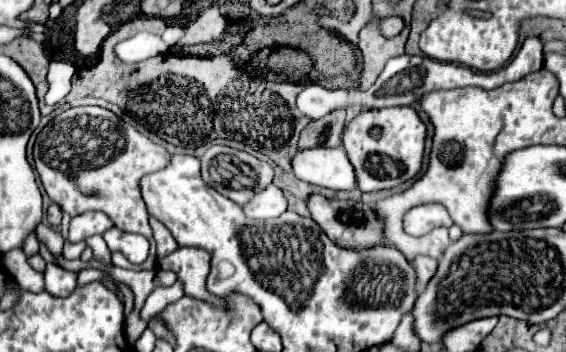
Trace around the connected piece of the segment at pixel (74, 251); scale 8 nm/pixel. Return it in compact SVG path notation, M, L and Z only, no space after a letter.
M64 243L64 253L62 257L64 259L78 259L82 255L82 251L86 249L86 243Z

